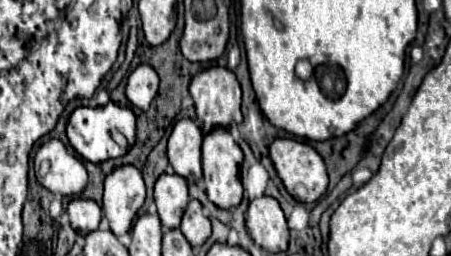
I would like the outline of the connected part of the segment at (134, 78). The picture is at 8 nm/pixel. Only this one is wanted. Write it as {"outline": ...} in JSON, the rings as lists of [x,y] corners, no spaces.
{"outline":[[[140,64],[128,76],[126,96],[134,106],[138,106],[142,110],[148,110],[150,102],[156,96],[156,90],[158,90],[158,74],[150,64]]]}

